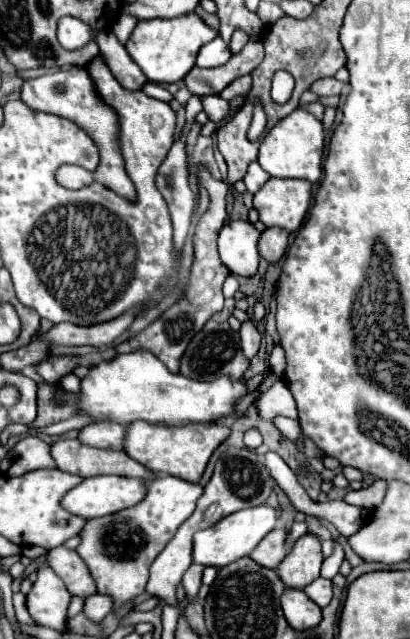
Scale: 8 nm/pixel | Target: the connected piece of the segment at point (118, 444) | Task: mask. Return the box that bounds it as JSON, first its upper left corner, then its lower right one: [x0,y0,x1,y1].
[79,423,127,451]

